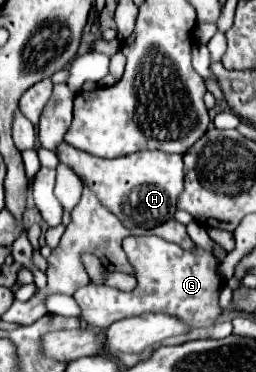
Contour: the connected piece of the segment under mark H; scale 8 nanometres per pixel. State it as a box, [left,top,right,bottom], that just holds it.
[58,145,182,229]

